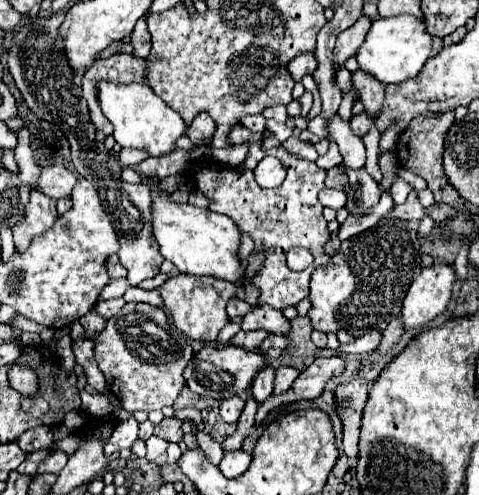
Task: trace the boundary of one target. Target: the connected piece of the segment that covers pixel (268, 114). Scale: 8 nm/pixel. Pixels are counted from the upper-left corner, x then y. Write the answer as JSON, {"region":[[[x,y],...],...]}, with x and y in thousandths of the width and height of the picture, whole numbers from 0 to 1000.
{"region":[[[593,212],[559,216],[547,232],[551,232],[555,240],[576,240],[576,244],[585,244],[585,248],[597,248],[597,240],[601,240],[601,228],[597,228],[597,216],[593,216]]]}

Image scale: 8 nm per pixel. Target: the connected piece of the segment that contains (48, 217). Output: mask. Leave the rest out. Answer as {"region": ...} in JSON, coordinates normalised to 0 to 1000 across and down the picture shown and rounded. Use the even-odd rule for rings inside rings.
{"region":[[[63,386],[63,406],[54,414],[54,438],[46,455],[38,455],[29,467],[29,495],[46,511],[63,499],[67,483],[88,479],[121,442],[117,430],[117,406],[109,398],[84,390],[84,386]]]}

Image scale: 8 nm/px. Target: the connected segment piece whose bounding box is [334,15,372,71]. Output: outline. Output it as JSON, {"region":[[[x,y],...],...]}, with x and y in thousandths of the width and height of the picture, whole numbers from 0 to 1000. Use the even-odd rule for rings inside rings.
{"region":[[[756,30],[756,34],[743,42],[743,51],[727,55],[718,67],[710,67],[710,75],[706,75],[706,83],[701,83],[701,95],[697,95],[697,139],[701,139],[701,143],[718,131],[718,123],[722,123],[727,115],[739,115],[739,111],[747,107],[747,99],[756,95],[760,79],[764,79],[764,67],[768,67],[768,59],[772,59],[772,46],[777,46],[777,42]]]}

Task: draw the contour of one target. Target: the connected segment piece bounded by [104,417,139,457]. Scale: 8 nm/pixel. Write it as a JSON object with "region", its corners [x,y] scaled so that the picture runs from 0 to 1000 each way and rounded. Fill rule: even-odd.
{"region":[[[278,844],[251,853],[246,863],[234,875],[234,887],[221,895],[217,915],[230,923],[238,915],[246,915],[251,907],[276,907],[280,891],[288,887],[290,865],[288,853]]]}

